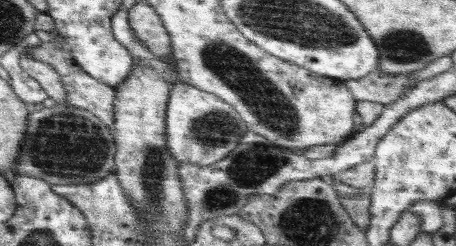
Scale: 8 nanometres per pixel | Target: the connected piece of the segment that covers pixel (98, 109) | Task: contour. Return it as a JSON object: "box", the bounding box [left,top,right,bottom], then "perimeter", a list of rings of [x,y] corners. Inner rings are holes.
{"box":[32,43,118,127],"perimeter":[[[44,43],[38,45],[38,48],[32,50],[32,57],[36,61],[40,61],[46,65],[50,65],[56,74],[60,77],[65,90],[65,102],[76,108],[85,108],[88,112],[95,113],[100,121],[112,127],[115,123],[115,100],[118,98],[118,89],[112,85],[104,84],[102,81],[96,80],[96,77],[84,72],[71,56],[71,53],[59,46],[56,43]]]}

